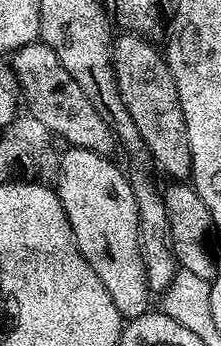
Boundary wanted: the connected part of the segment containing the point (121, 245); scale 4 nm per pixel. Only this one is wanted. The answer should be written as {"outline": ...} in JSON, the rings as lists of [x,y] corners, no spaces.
{"outline":[[[68,147],[66,151],[67,153],[64,151],[59,158],[57,191],[61,206],[69,218],[69,226],[77,238],[77,246],[85,262],[93,266],[97,278],[101,278],[105,290],[109,290],[109,298],[113,298],[113,306],[117,306],[117,310],[127,320],[136,320],[152,307],[153,293],[147,284],[145,262],[141,258],[139,249],[137,198],[133,198],[131,183],[127,180],[126,171],[114,164],[114,159],[101,154],[93,154],[93,150],[84,148]]]}

